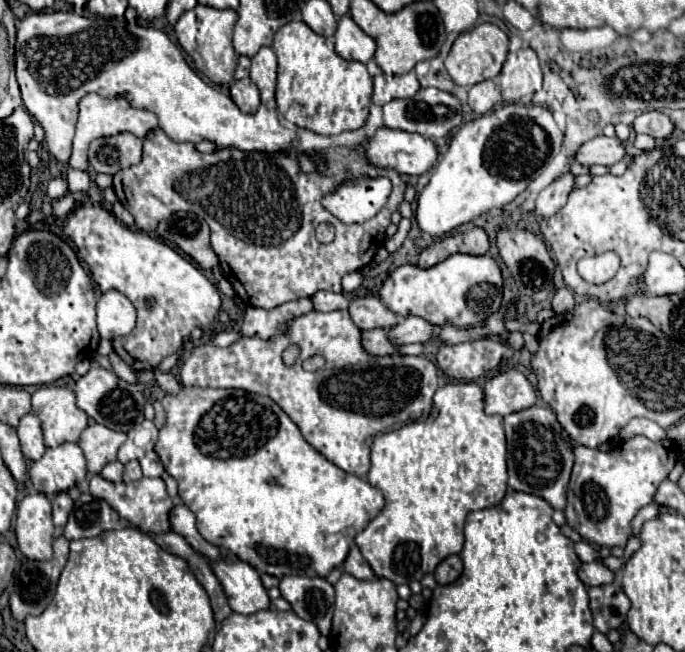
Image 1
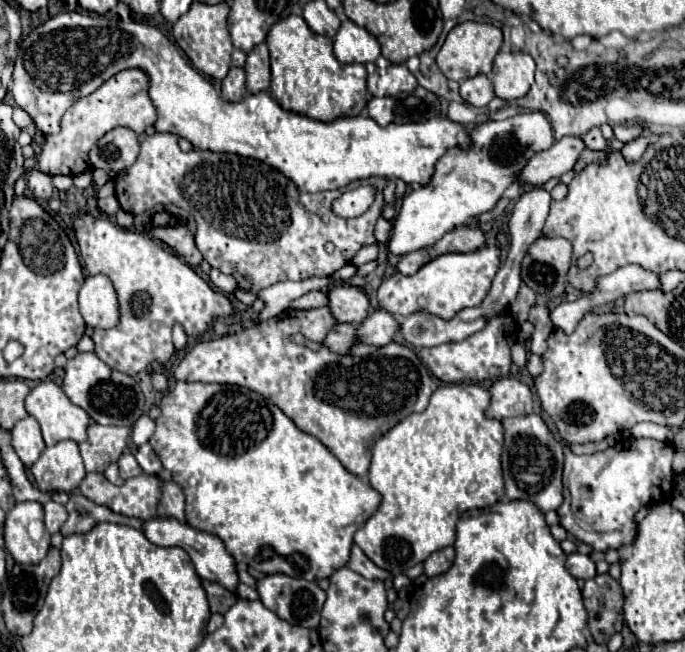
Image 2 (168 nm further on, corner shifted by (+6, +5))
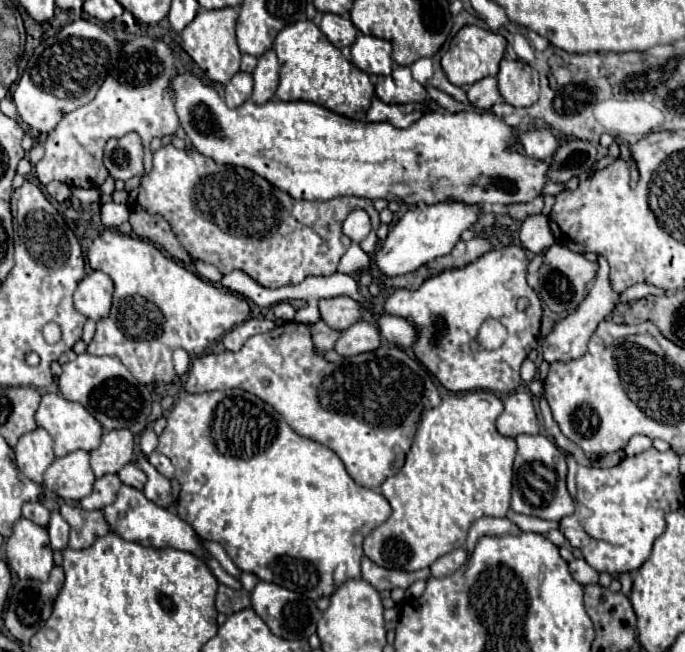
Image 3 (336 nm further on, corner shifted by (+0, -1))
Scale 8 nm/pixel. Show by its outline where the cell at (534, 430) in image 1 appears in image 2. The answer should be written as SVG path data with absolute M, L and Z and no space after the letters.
M540 414L504 418L504 452L502 472L508 500L530 500L542 512L556 510L562 504L562 444L550 432Z

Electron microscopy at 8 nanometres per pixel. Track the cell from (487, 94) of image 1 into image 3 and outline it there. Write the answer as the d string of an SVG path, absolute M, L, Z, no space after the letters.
M482 78L472 84L468 88L468 100L480 110L490 110L496 102L502 102L496 78Z

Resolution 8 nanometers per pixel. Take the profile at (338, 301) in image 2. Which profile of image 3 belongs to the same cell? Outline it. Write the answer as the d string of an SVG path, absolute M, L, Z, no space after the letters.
M334 296L318 302L320 318L334 330L346 330L362 318L360 304L348 296Z

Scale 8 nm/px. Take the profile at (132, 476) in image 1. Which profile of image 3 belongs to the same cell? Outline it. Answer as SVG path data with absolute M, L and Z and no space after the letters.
M132 462L126 464L126 466L118 472L118 476L120 476L122 484L132 486L132 488L136 488L136 490L142 490L144 484L146 484L146 474L144 474L138 466L134 466Z

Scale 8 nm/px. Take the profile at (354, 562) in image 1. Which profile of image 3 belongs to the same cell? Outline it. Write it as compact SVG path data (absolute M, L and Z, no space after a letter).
M362 558L362 578L372 584L378 592L382 590L392 590L392 588L408 588L412 582L420 578L428 578L430 568L422 568L418 572L398 572L398 570L388 570L378 564L374 564L370 558Z

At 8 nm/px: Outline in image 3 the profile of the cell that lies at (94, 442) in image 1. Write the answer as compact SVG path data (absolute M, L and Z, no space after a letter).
M110 430L104 432L100 448L90 452L90 466L96 478L106 474L116 474L122 466L132 462L134 456L134 436L130 430Z

